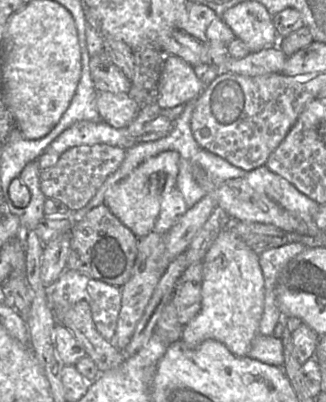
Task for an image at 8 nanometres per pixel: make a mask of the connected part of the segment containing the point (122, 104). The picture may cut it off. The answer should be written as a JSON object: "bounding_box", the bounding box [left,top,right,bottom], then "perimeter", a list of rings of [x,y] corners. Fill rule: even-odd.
{"bounding_box":[96,91,141,129],"perimeter":[[[98,91],[96,106],[101,120],[117,129],[127,128],[141,109],[128,94],[104,91]]]}

